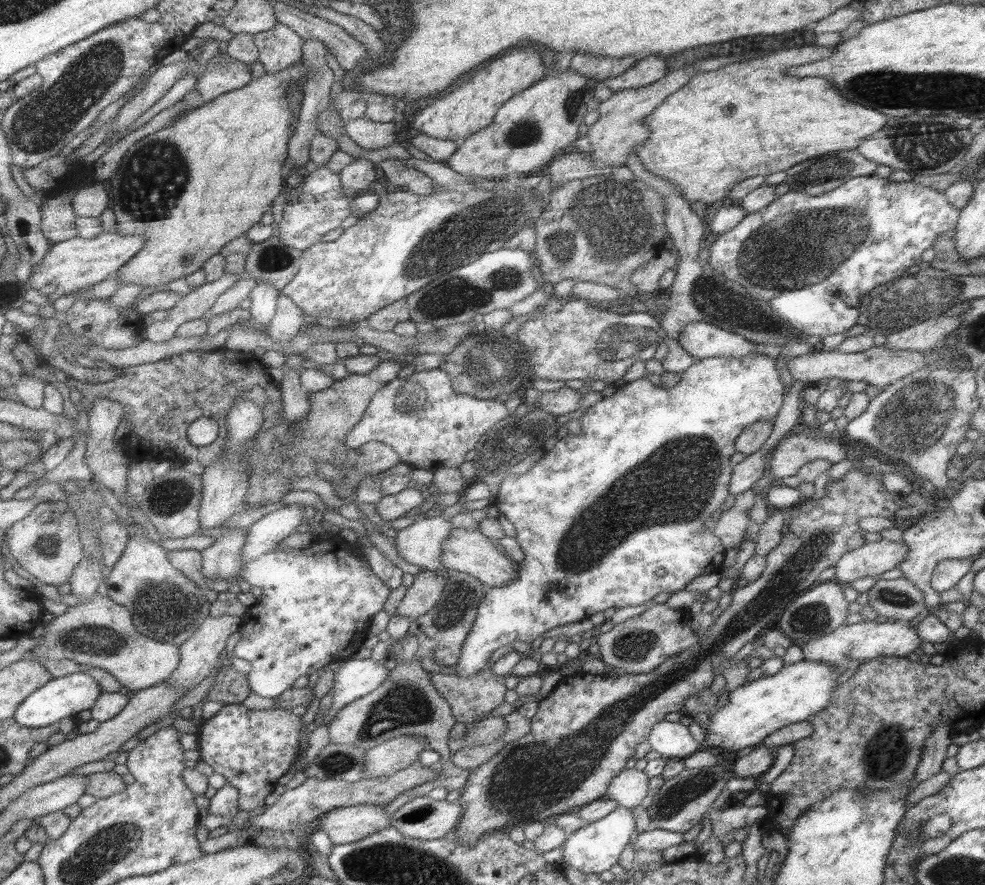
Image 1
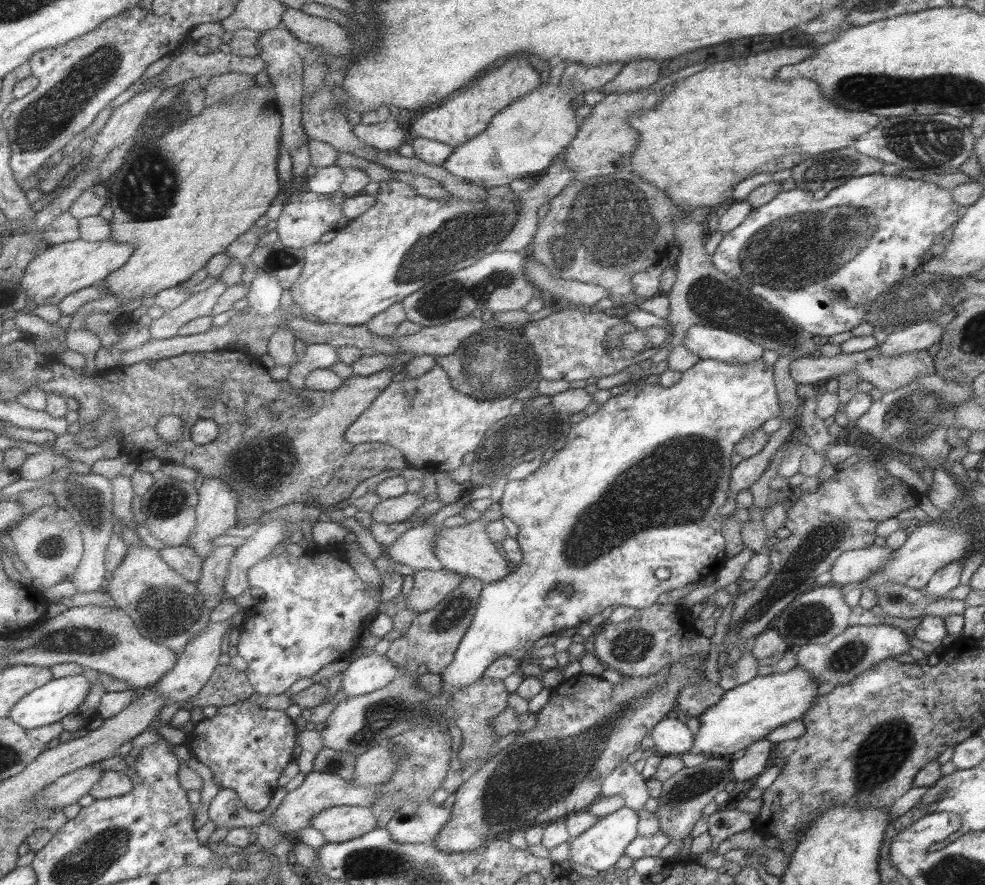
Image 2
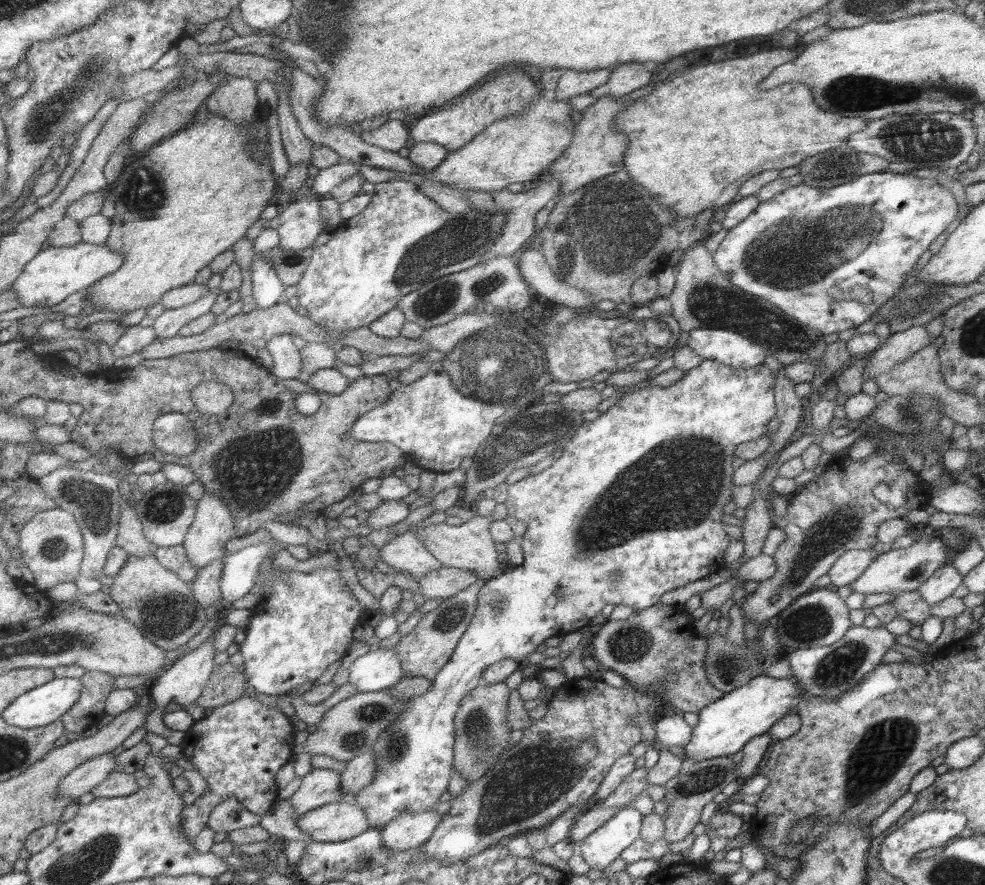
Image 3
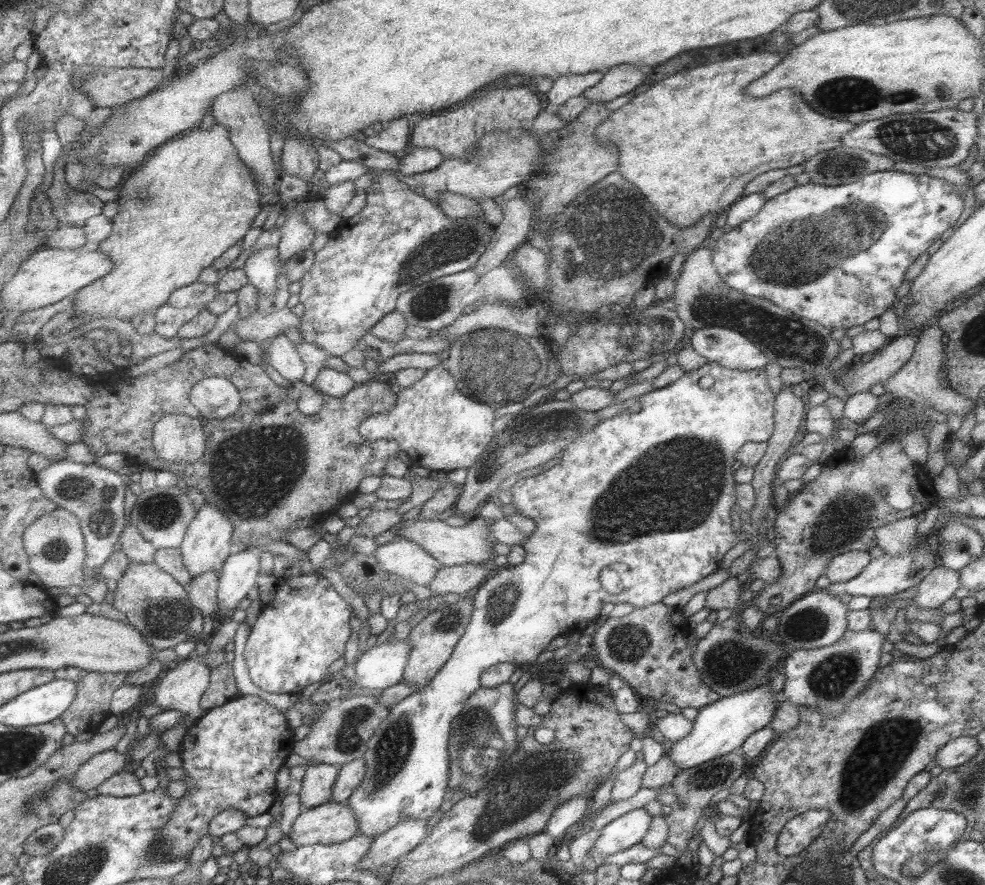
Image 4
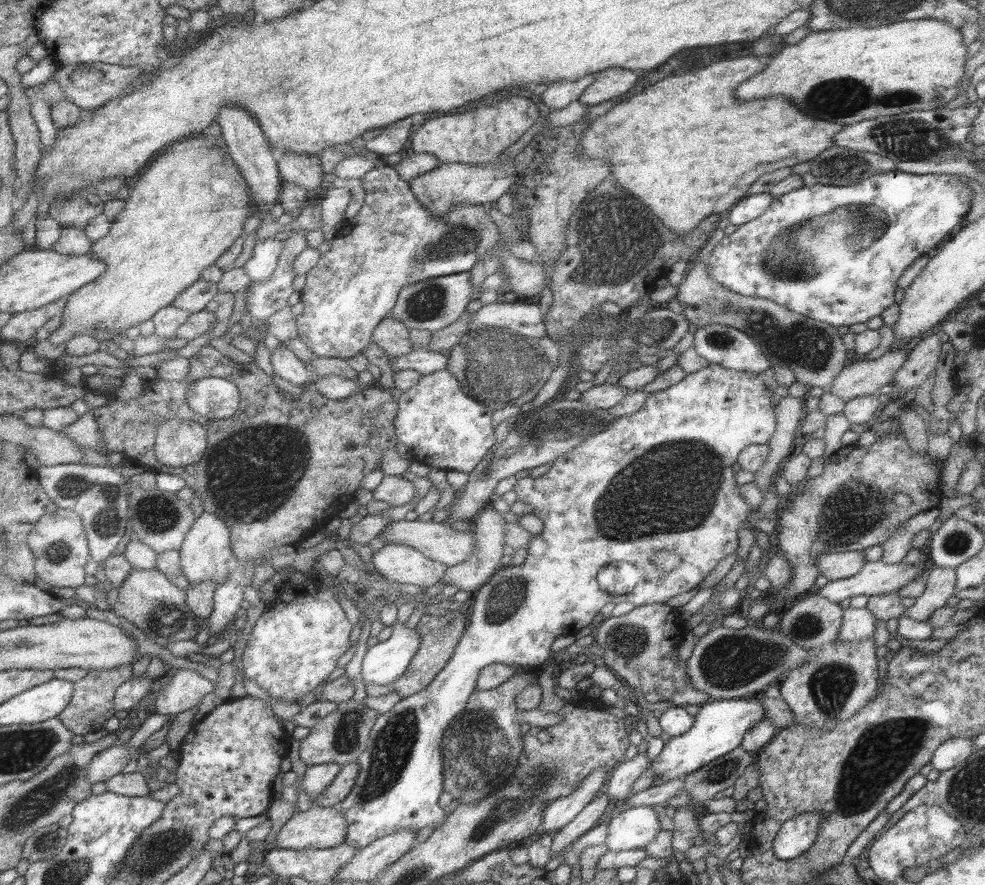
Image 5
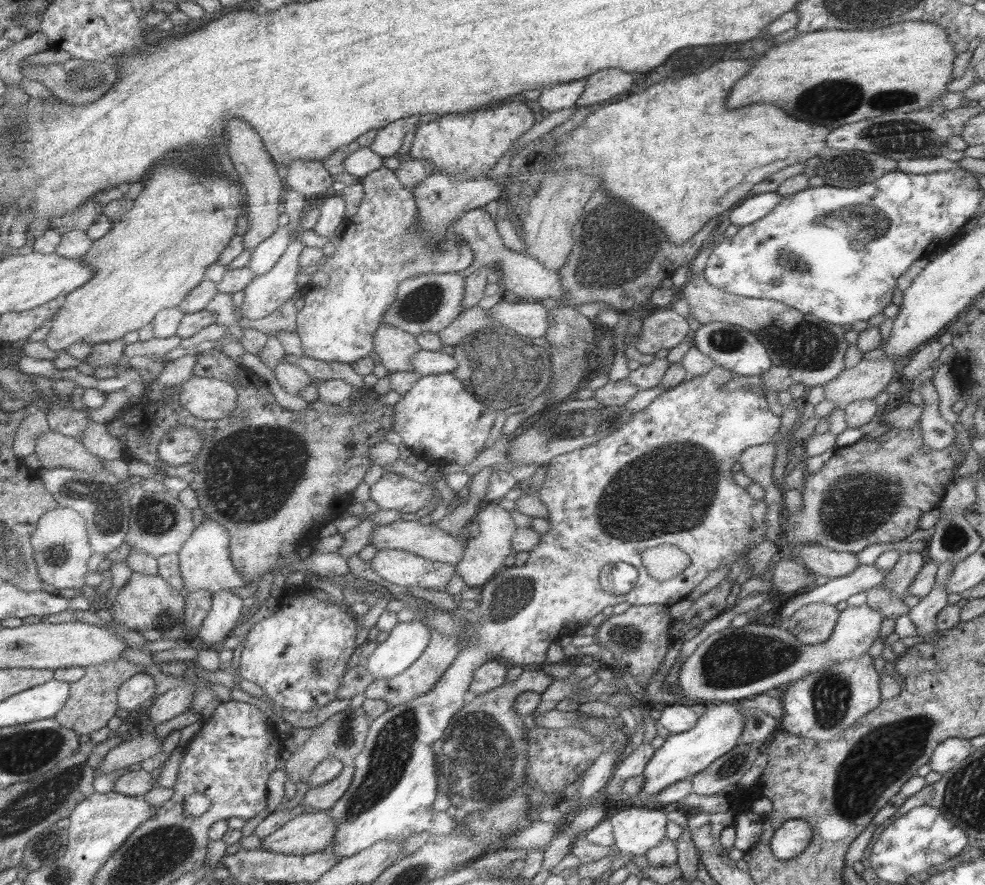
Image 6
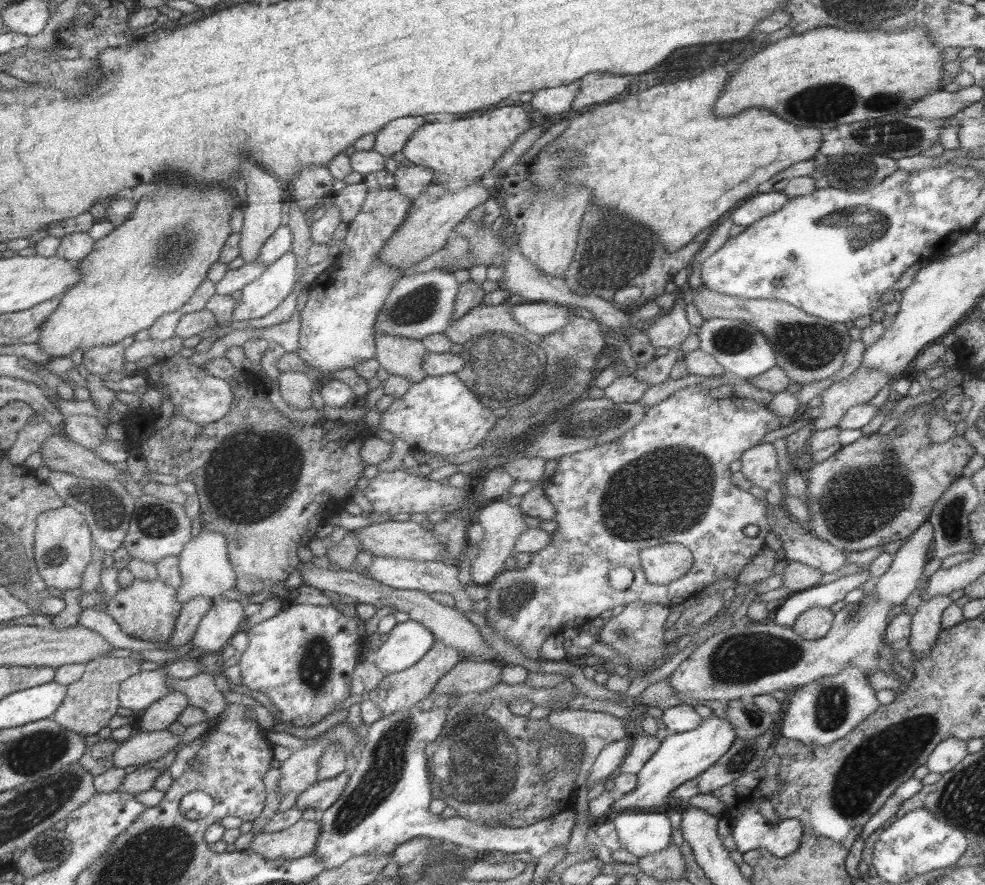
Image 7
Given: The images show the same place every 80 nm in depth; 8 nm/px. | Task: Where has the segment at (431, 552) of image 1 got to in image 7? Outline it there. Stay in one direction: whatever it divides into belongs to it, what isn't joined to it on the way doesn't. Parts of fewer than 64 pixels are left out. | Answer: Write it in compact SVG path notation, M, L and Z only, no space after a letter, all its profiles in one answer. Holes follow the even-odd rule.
M388 556L373 557L370 565L367 567L366 576L379 584L390 586L391 588L405 590L420 590L427 594L439 592L449 594L456 601L455 608L461 613L474 611L474 601L463 593L459 581L457 580L457 565L445 564L439 561L419 561L419 560L399 560L398 558L389 558Z

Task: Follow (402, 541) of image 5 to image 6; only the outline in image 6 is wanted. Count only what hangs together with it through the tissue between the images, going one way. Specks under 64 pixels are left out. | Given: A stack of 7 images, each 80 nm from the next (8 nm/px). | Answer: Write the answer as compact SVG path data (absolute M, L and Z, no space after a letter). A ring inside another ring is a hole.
M398 520L391 522L391 524L385 524L385 526L376 526L373 528L368 544L377 549L377 551L405 551L430 561L456 565L464 553L465 539L465 536L455 539L455 537L451 537L451 535L441 531L435 524L422 525L419 520L410 522Z

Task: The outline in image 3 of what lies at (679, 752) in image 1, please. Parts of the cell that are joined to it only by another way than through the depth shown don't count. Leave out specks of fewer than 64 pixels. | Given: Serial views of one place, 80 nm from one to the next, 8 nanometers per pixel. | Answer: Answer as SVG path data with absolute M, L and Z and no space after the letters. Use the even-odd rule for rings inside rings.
M678 715L658 717L654 725L654 743L661 744L665 749L671 746L683 748L691 740L692 726L689 726L683 717Z

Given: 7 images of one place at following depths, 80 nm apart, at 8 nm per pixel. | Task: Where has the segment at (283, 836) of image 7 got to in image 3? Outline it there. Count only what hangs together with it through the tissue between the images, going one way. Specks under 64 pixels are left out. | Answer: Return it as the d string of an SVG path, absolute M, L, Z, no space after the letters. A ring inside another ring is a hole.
M330 802L304 812L295 826L313 842L341 842L367 830L365 813L353 802Z

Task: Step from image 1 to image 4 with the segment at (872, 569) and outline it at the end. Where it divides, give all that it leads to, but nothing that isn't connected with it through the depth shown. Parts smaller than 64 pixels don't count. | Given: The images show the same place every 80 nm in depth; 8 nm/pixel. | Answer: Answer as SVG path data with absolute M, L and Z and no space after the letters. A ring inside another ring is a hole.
M850 551L843 554L836 554L827 562L824 575L830 583L849 581L857 576L863 567L869 562L869 552Z

